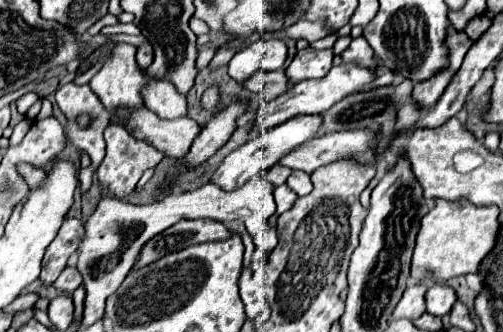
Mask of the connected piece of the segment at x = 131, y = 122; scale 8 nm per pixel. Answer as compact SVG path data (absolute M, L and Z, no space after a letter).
M144 106L118 108L116 124L126 128L136 140L144 140L146 144L162 150L172 160L184 156L184 152L188 152L188 146L196 138L196 132L200 132L200 126L188 116L164 120Z

